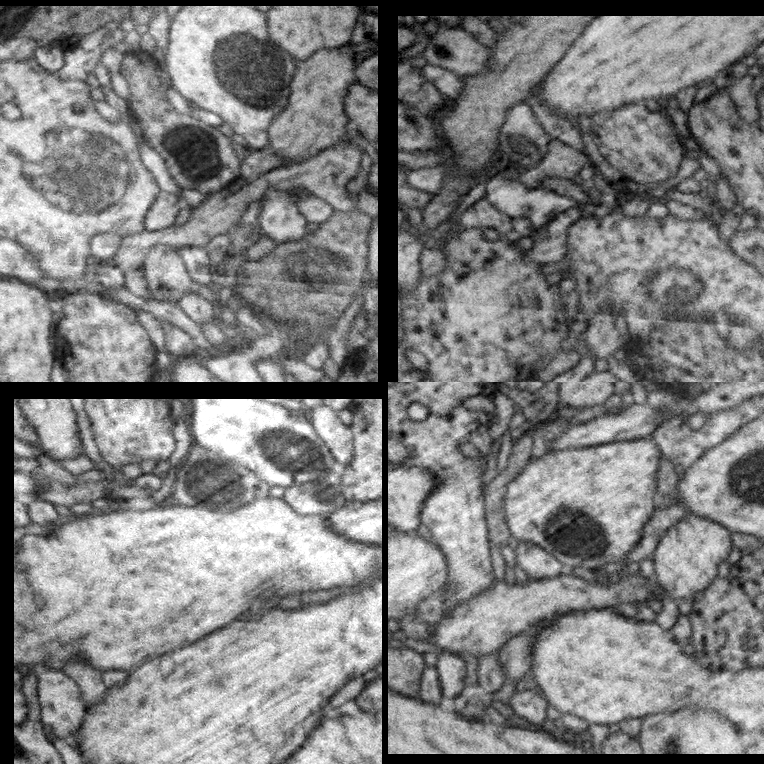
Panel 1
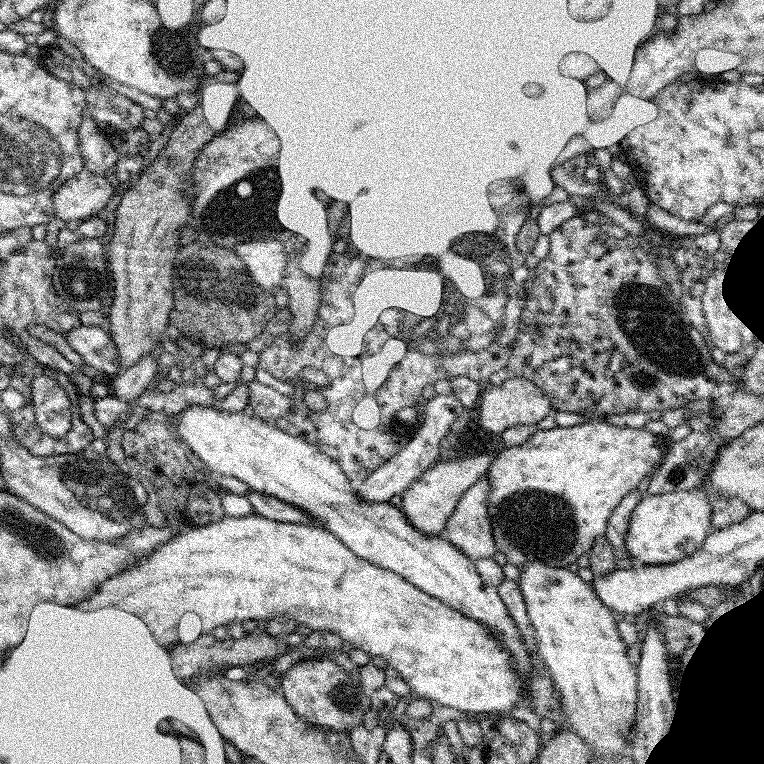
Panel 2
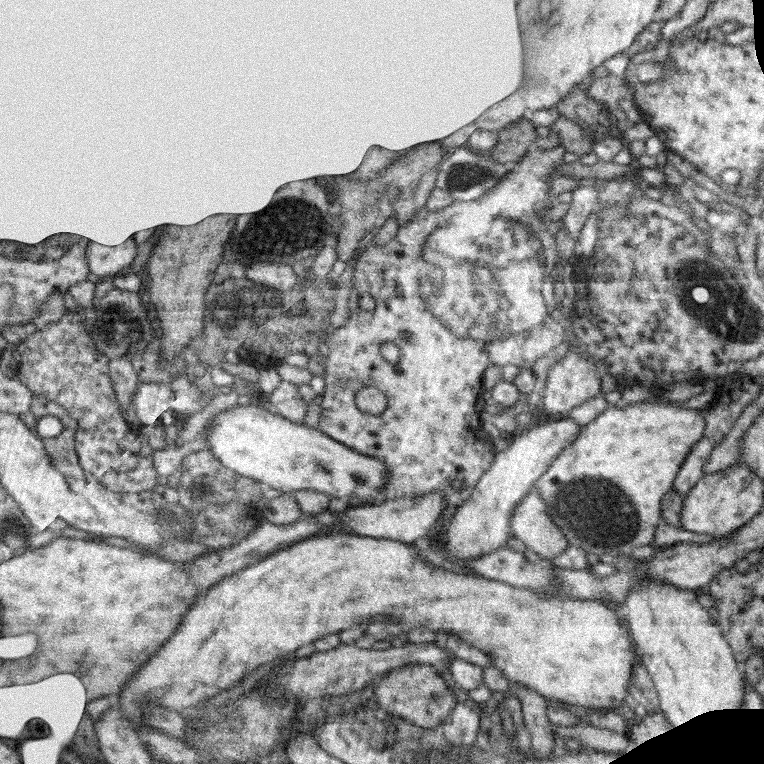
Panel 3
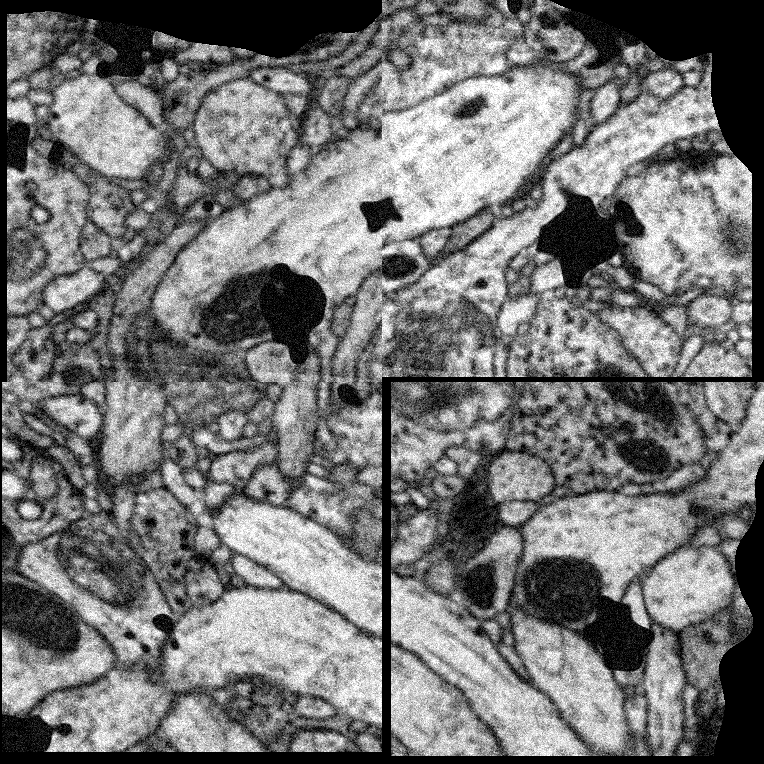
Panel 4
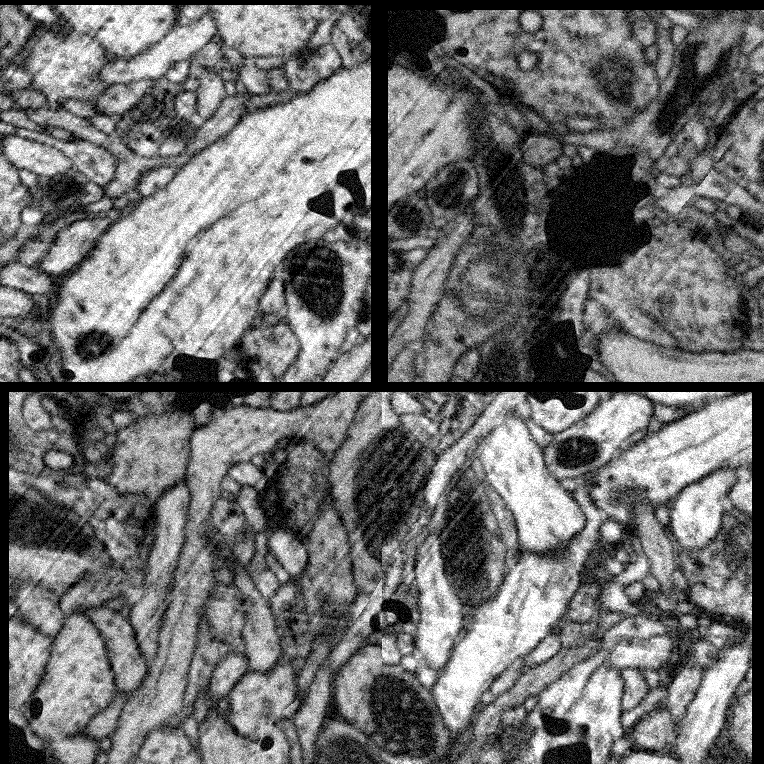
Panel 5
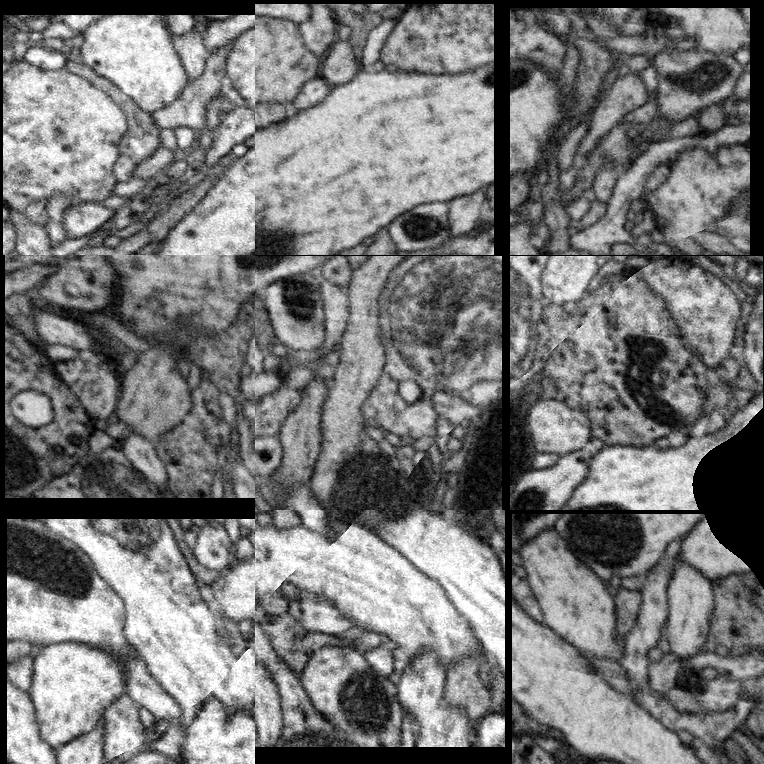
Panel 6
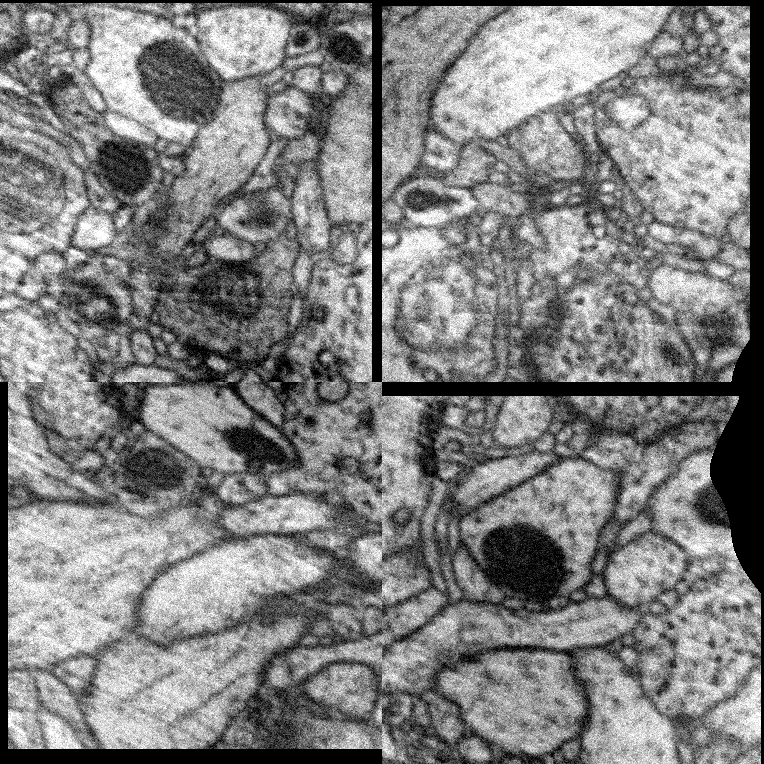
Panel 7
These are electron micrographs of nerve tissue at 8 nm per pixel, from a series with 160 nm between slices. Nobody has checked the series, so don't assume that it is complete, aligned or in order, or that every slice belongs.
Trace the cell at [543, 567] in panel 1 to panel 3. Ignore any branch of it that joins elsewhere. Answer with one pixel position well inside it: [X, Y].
[532, 522]

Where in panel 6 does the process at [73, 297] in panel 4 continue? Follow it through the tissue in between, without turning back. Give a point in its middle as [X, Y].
[80, 218]

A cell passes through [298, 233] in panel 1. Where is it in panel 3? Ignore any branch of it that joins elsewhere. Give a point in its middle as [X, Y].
[280, 277]

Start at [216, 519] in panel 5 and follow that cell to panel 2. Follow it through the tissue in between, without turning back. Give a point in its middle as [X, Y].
[204, 507]

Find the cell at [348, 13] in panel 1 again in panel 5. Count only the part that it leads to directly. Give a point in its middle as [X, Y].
[259, 9]

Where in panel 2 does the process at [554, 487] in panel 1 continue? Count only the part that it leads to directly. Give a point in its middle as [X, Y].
[586, 470]

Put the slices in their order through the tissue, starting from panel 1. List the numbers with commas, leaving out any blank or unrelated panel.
1, 7, 3, 2, 4, 6, 5

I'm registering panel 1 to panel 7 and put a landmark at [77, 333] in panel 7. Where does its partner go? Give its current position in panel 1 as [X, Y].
[140, 316]

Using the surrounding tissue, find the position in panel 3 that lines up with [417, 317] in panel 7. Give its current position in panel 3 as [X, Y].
[471, 293]

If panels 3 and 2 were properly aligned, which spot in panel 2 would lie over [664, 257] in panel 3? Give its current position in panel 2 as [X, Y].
[621, 285]

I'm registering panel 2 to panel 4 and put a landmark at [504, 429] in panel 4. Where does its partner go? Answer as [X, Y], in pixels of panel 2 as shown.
[498, 356]

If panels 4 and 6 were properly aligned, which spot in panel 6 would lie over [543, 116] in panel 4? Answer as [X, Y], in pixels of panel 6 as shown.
[586, 91]

